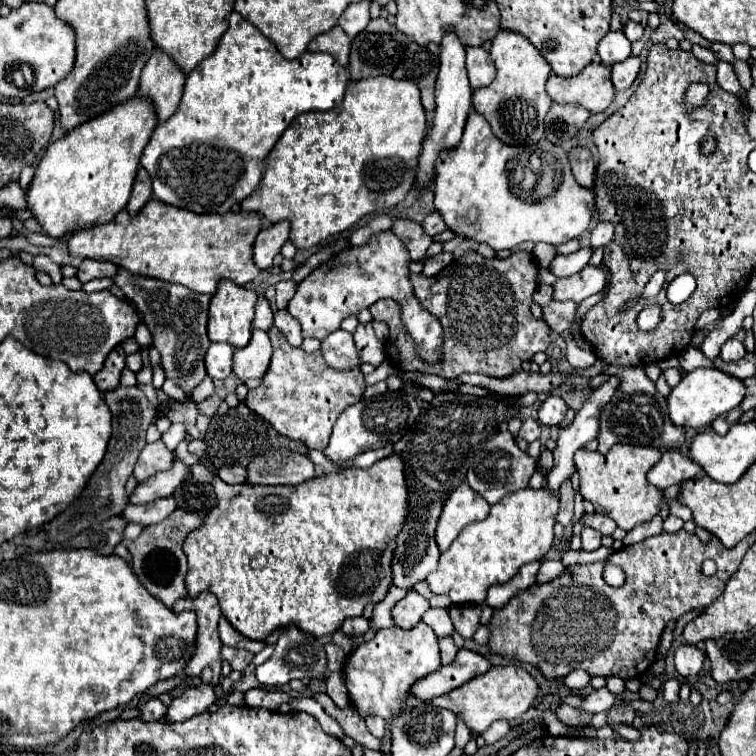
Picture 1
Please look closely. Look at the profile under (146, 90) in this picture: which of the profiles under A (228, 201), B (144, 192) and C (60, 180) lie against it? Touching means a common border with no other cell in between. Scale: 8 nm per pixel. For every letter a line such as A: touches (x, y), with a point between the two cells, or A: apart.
A: touches (178, 103)
B: apart
C: touches (151, 103)

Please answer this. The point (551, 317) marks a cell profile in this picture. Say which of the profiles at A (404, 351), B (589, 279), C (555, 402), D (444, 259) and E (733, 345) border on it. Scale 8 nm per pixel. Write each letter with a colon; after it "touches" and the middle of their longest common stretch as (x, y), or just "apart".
A: touches (546, 324)
B: touches (563, 300)
C: apart
D: apart
E: apart

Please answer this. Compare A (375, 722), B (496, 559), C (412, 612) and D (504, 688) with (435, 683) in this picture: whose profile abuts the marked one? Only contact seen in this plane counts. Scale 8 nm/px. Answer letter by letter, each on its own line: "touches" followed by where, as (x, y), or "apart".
A: apart
B: apart
C: apart
D: touches (460, 685)

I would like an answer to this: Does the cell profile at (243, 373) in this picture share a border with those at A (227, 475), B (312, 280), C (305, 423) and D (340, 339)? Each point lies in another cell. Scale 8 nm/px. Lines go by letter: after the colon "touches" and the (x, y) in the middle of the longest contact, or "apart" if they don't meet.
A: apart
B: apart
C: touches (271, 354)
D: apart

